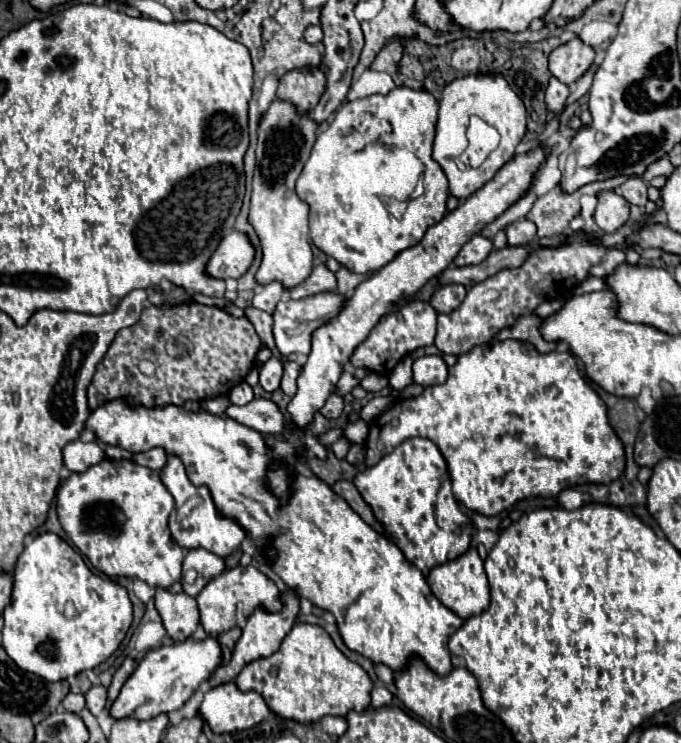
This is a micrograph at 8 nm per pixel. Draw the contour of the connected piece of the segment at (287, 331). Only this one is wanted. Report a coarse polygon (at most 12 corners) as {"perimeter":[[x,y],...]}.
{"perimeter":[[318,293],[284,297],[272,313],[282,355],[310,353],[312,331],[344,299]]}

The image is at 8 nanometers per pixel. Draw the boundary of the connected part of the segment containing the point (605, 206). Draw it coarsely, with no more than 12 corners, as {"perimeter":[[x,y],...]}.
{"perimeter":[[614,191],[598,195],[594,221],[604,233],[618,231],[630,205]]}

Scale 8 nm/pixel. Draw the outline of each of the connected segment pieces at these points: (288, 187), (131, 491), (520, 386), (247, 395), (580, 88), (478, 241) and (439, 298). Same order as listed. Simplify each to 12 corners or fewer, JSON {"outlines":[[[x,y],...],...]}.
{"outlines":[[[272,101],[258,127],[248,223],[260,285],[308,279],[294,191],[318,125]],[[104,459],[56,497],[108,577],[170,587],[184,551],[158,471]],[[476,345],[370,423],[496,515],[616,481],[624,445],[570,351]],[[246,381],[230,391],[234,405],[246,405],[254,399],[252,387]],[[594,65],[578,79],[576,91],[570,93],[566,104],[572,105],[588,93],[594,77]],[[474,235],[456,255],[454,265],[482,263],[492,241]],[[442,285],[432,295],[438,313],[450,313],[466,297],[464,285]]]}

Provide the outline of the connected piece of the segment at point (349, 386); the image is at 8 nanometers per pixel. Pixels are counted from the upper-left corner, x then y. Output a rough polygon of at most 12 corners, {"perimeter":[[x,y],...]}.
{"perimeter":[[344,365],[336,391],[340,395],[352,391],[360,380],[354,377],[354,367]]}

